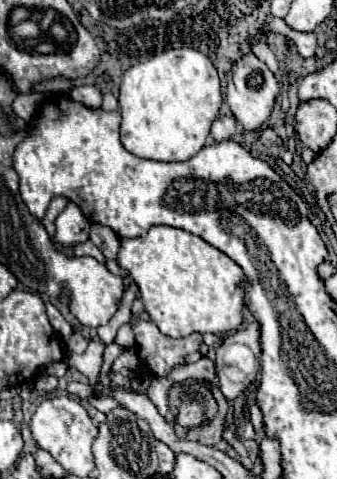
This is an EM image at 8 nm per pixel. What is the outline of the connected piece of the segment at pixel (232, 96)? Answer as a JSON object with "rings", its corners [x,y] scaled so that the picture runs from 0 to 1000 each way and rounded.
{"rings":[[[727,113],[674,150],[674,196],[668,196],[668,205],[674,205],[680,230],[691,234],[703,255],[733,276],[751,276],[751,271],[774,267],[780,255],[804,242],[822,196],[828,196],[828,180],[822,180],[822,167],[816,167],[810,150],[786,138],[786,129],[763,125],[757,113]]]}

